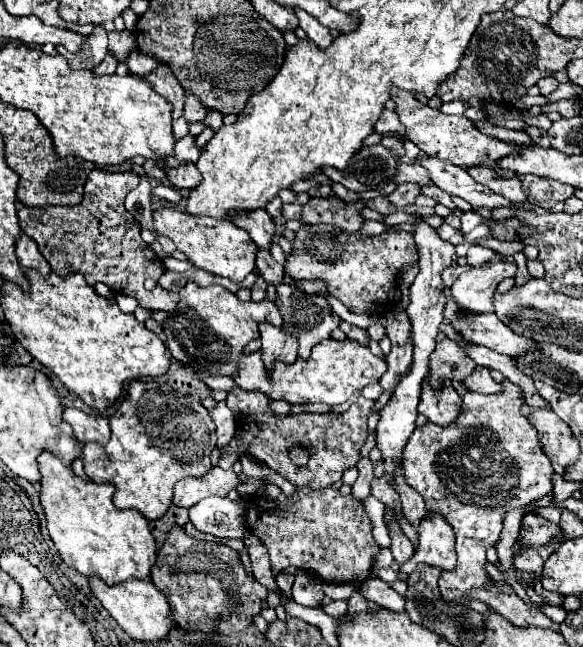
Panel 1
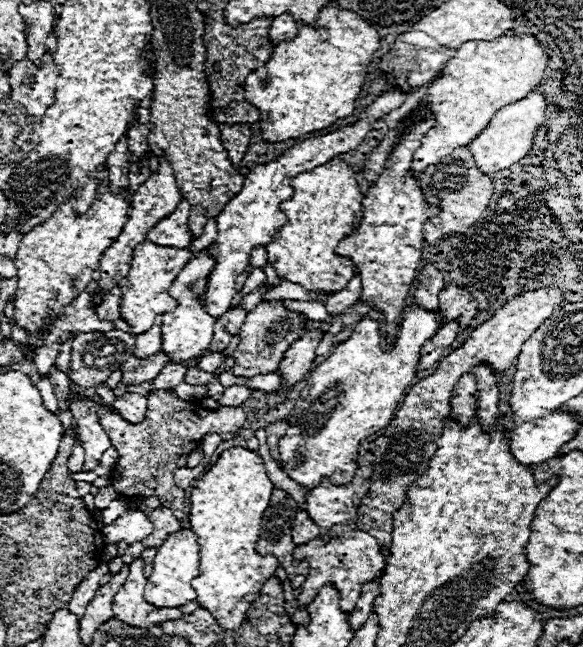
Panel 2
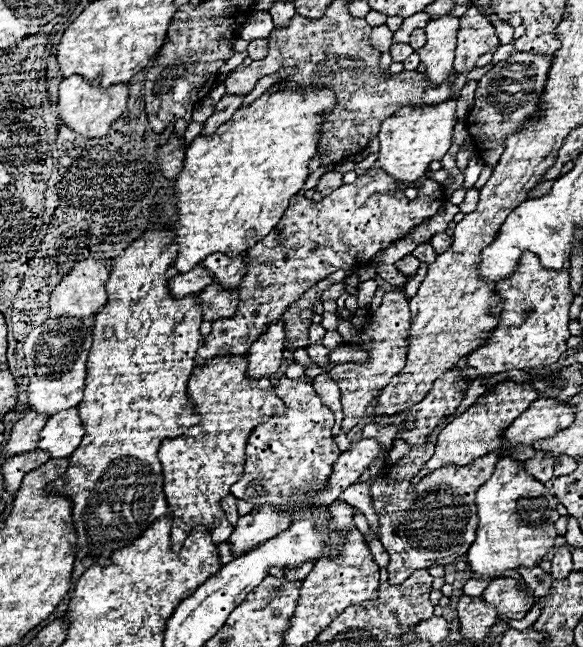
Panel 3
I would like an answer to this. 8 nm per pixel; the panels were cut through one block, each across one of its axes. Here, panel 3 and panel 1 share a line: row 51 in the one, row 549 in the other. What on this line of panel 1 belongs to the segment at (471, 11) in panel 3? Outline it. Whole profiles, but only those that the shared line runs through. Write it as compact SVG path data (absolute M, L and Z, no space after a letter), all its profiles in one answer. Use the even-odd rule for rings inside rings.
M508 379L503 384L500 394L466 394L458 422L446 430L430 422L416 428L404 450L406 482L424 498L426 510L442 514L456 534L458 564L452 572L440 576L444 600L470 600L470 590L496 588L486 572L486 550L500 542L502 520L508 512L524 508L554 490L552 462L542 454L538 432L520 414L520 390Z

